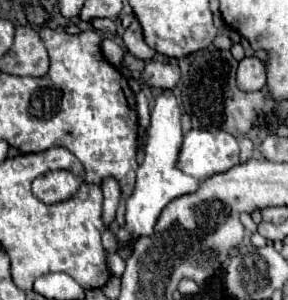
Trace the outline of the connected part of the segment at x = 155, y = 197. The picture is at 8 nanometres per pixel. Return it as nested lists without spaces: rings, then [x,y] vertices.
[[[165,89],[161,91],[161,95],[155,97],[155,107],[151,111],[151,127],[147,131],[147,141],[145,141],[145,159],[137,169],[137,183],[135,189],[131,193],[131,197],[127,199],[127,223],[125,227],[119,229],[117,239],[121,241],[121,249],[119,255],[123,259],[127,259],[131,255],[131,251],[127,249],[127,243],[131,239],[137,239],[141,235],[151,235],[155,221],[159,217],[159,213],[163,211],[163,207],[181,195],[193,193],[199,187],[199,181],[185,175],[179,167],[177,167],[177,159],[179,159],[179,151],[181,151],[181,143],[183,143],[183,131],[181,131],[181,107],[173,95],[173,91]]]

